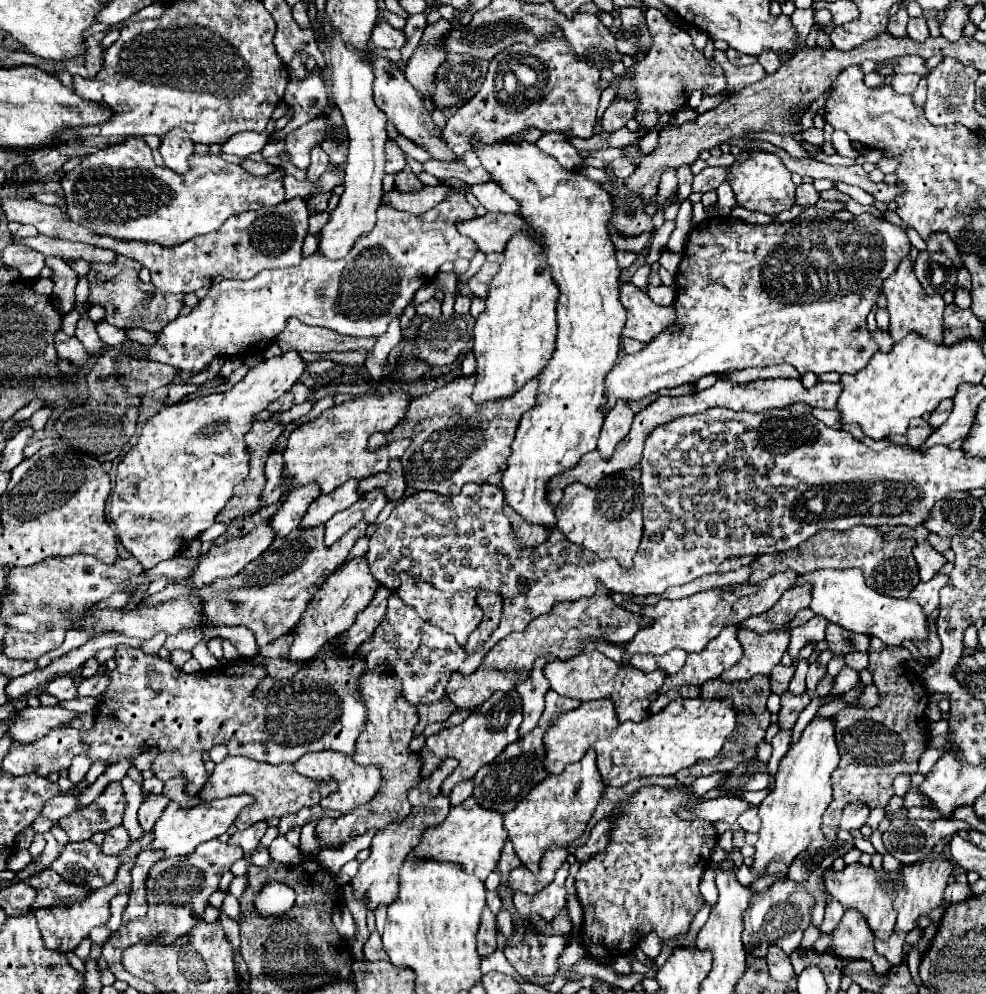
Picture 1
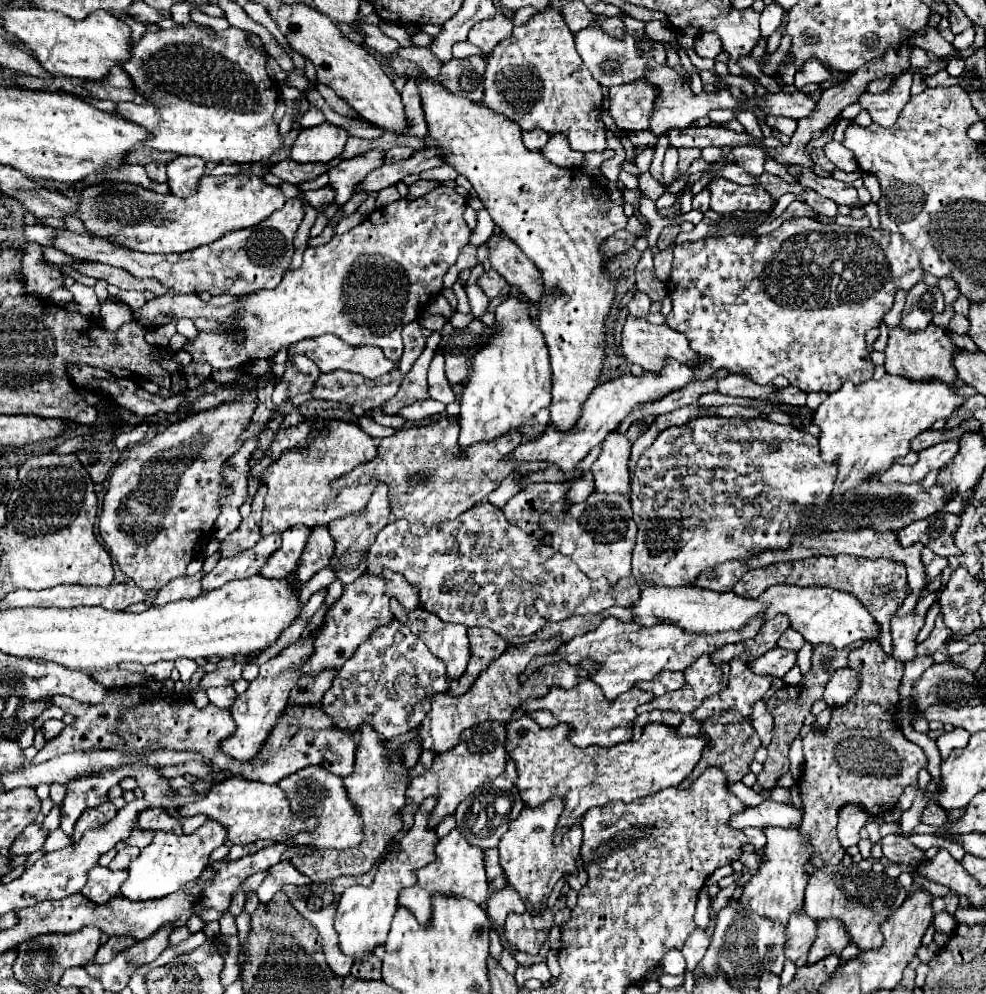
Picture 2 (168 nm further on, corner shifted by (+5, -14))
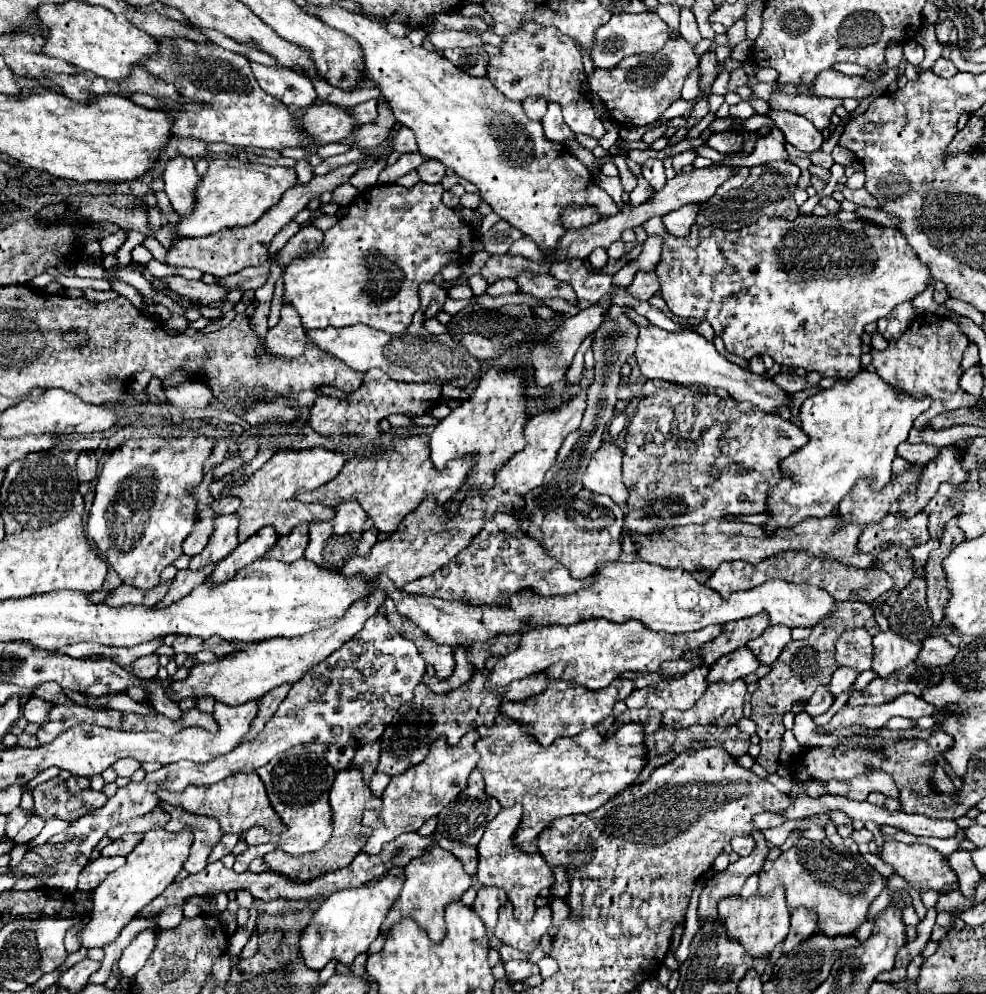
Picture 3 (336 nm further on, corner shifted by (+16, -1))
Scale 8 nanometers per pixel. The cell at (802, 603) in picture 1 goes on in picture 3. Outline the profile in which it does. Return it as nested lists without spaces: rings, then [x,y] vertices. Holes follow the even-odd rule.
[[[756,614],[752,618],[744,618],[740,622],[726,624],[726,630],[714,638],[712,642],[704,644],[700,650],[692,650],[692,658],[702,658],[706,666],[716,662],[720,656],[746,646],[750,640],[758,638],[768,628],[768,614]]]

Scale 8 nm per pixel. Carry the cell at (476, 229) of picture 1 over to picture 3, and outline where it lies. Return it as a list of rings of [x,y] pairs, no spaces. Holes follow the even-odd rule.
[[[524,270],[524,272],[520,272],[516,282],[518,282],[522,292],[532,294],[540,300],[562,298],[562,300],[578,306],[578,298],[576,298],[576,292],[572,290],[572,286],[554,278],[554,276],[550,276],[550,274],[534,274],[530,270]]]

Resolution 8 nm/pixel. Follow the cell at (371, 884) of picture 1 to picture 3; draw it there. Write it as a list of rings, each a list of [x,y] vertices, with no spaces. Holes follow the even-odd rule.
[[[386,876],[374,888],[352,888],[352,890],[338,890],[324,900],[310,924],[304,928],[298,950],[304,964],[312,970],[322,970],[330,960],[342,962],[350,966],[354,958],[370,948],[370,944],[378,938],[380,926],[392,908],[392,902],[400,896],[404,876]]]

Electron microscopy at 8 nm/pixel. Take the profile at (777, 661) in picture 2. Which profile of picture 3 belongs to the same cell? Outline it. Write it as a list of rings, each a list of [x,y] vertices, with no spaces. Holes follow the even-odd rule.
[[[738,648],[722,658],[718,658],[708,672],[708,684],[716,682],[734,682],[738,678],[748,676],[760,666],[758,658],[750,652],[750,648]]]

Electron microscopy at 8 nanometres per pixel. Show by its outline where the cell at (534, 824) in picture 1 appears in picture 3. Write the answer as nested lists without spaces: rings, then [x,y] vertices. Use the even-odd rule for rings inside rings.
[[[512,806],[506,810],[500,810],[498,816],[486,826],[486,832],[482,840],[478,842],[478,868],[476,868],[476,880],[484,886],[498,886],[506,892],[508,900],[514,906],[514,916],[518,922],[532,920],[536,912],[536,898],[544,888],[550,888],[554,882],[552,868],[542,860],[538,852],[533,852],[533,844],[528,843],[518,849],[514,846],[514,832],[522,818],[522,806]]]

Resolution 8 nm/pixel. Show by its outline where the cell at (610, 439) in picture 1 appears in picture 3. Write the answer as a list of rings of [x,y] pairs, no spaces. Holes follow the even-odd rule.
[[[602,442],[600,450],[592,456],[584,474],[584,488],[610,496],[618,506],[626,504],[628,490],[622,482],[622,450],[614,442]]]

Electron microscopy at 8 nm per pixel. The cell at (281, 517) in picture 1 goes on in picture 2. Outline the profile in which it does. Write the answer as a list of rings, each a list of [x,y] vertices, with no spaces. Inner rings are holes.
[[[281,535],[261,537],[255,543],[255,547],[241,551],[239,555],[235,555],[231,559],[221,559],[217,563],[217,567],[203,577],[203,589],[211,591],[211,589],[221,587],[227,581],[259,575],[263,563],[267,563],[267,559],[279,549],[279,539],[281,539]]]

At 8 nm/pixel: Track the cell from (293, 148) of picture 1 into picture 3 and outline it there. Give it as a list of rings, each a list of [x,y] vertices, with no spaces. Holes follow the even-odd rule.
[[[328,102],[312,104],[302,118],[304,132],[316,136],[318,144],[342,142],[352,136],[352,130],[356,130],[356,126],[358,124],[348,110]]]

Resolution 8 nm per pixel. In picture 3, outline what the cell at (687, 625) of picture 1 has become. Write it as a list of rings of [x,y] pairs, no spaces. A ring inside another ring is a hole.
[[[592,618],[576,626],[550,626],[536,628],[522,634],[520,644],[514,652],[502,656],[488,674],[488,688],[504,688],[514,680],[526,678],[540,670],[546,670],[550,664],[564,660],[566,668],[560,680],[572,680],[588,690],[600,690],[616,680],[622,672],[658,672],[660,664],[666,660],[678,660],[686,650],[700,648],[722,632],[720,626],[708,626],[692,634],[666,634],[652,632],[642,622],[624,622],[614,624],[602,618]]]

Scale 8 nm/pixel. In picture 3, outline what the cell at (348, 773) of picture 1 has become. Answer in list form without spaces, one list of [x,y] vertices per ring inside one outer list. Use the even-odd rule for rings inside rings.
[[[294,746],[284,754],[278,754],[274,760],[270,760],[266,766],[258,770],[258,776],[262,778],[268,800],[276,814],[280,816],[286,830],[282,834],[270,834],[260,828],[246,830],[240,838],[248,846],[260,846],[266,842],[276,844],[280,850],[292,856],[302,856],[320,850],[332,836],[332,810],[328,804],[328,794],[336,778],[336,770],[328,766],[328,762],[316,754],[306,750],[304,746]]]

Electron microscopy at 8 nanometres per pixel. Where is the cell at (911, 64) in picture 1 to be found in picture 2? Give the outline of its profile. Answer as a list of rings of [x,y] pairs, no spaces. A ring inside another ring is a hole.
[[[939,71],[937,75],[923,77],[923,83],[925,83],[927,87],[951,87],[951,85],[957,85],[959,79],[957,79],[957,77],[951,77],[947,71]]]

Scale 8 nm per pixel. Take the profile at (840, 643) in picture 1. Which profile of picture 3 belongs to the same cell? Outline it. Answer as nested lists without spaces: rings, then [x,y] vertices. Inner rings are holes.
[[[838,602],[836,614],[828,618],[828,622],[820,622],[820,626],[812,628],[812,634],[806,640],[792,640],[782,650],[780,658],[772,666],[772,670],[758,680],[758,688],[752,692],[752,720],[756,722],[756,734],[760,736],[760,756],[756,758],[770,774],[778,768],[778,754],[780,754],[780,740],[784,734],[782,716],[792,708],[796,700],[808,700],[818,686],[830,684],[832,674],[838,670],[834,660],[834,644],[836,638],[850,628],[866,628],[871,636],[879,632],[875,621],[874,610],[864,602]]]

